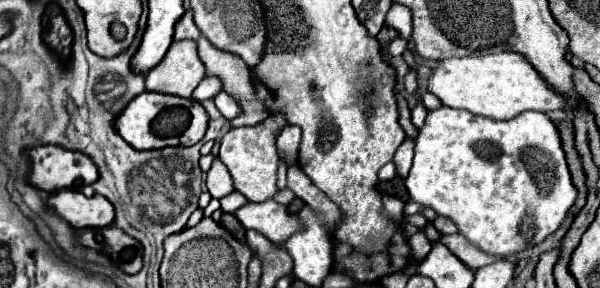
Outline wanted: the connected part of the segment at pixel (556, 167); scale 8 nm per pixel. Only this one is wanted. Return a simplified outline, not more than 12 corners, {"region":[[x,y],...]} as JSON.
{"region":[[427,113],[411,201],[507,259],[577,199],[559,129]]}

